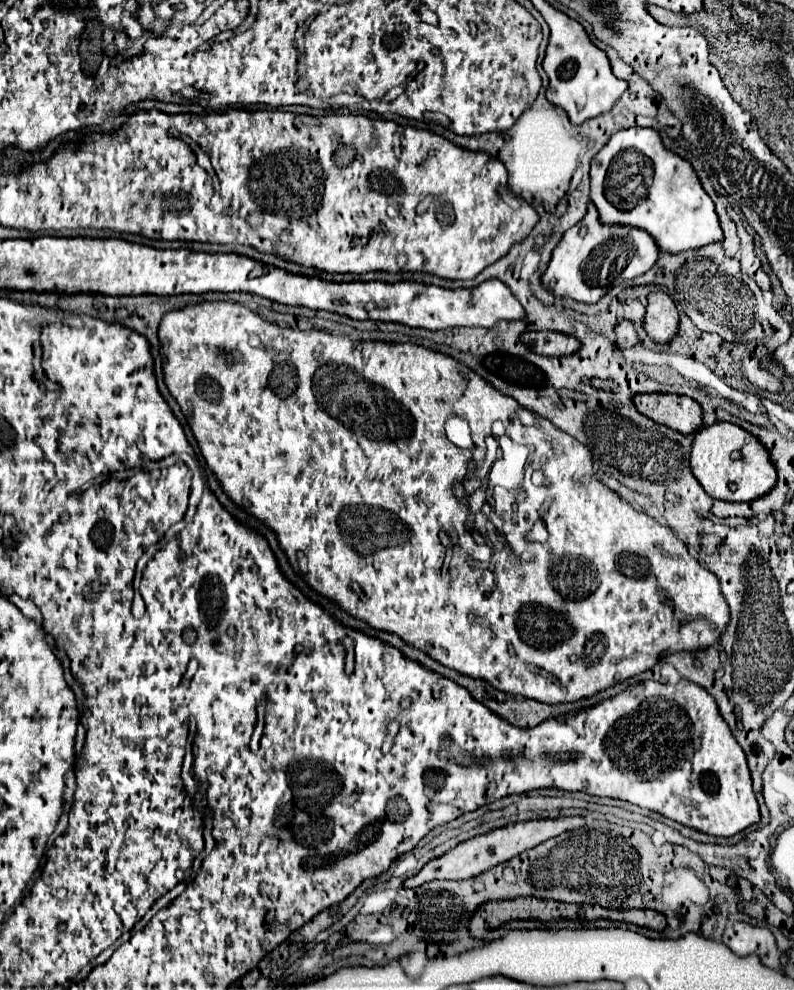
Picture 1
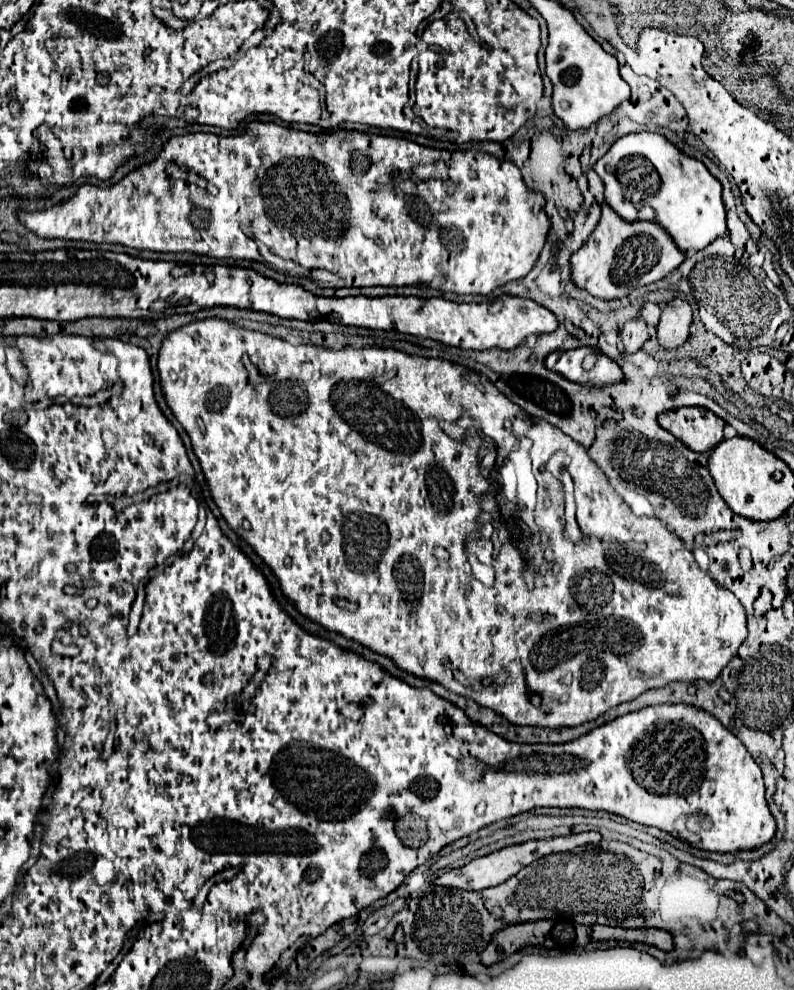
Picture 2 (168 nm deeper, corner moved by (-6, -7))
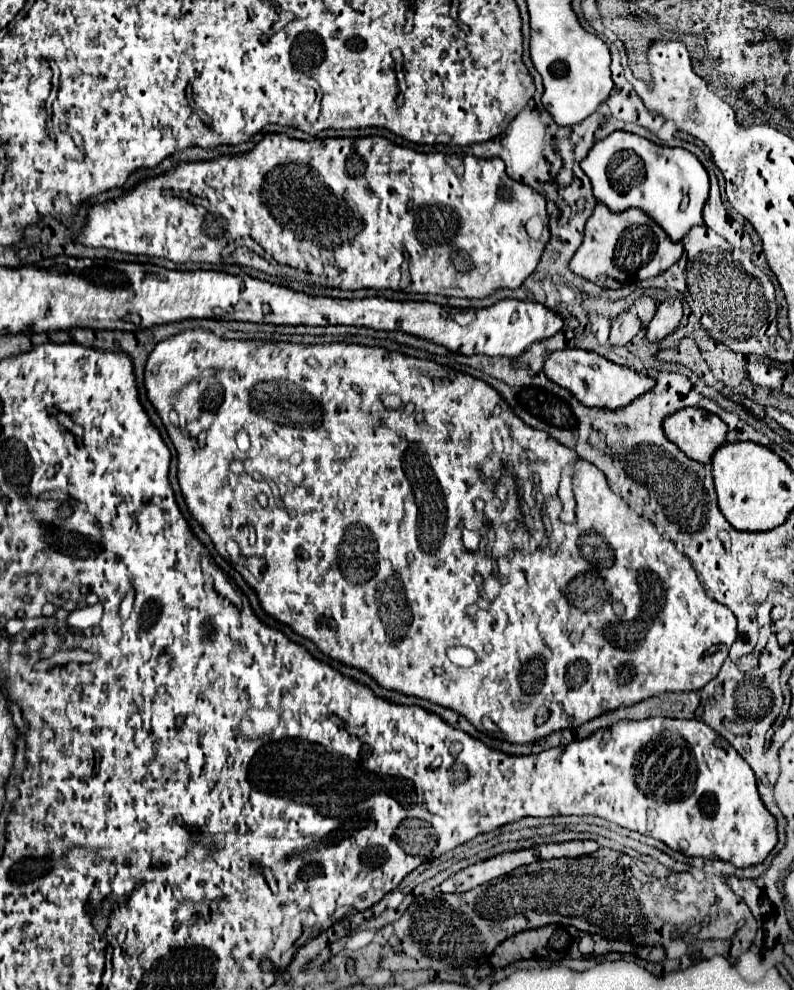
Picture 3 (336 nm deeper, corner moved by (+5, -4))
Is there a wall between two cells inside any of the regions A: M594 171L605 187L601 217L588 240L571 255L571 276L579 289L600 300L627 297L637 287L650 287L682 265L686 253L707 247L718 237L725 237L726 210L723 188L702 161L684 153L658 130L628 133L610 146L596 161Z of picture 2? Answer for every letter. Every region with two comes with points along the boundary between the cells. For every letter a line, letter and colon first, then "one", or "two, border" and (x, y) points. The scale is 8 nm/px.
A: two, border (605, 202), (625, 220), (654, 220), (685, 253)

